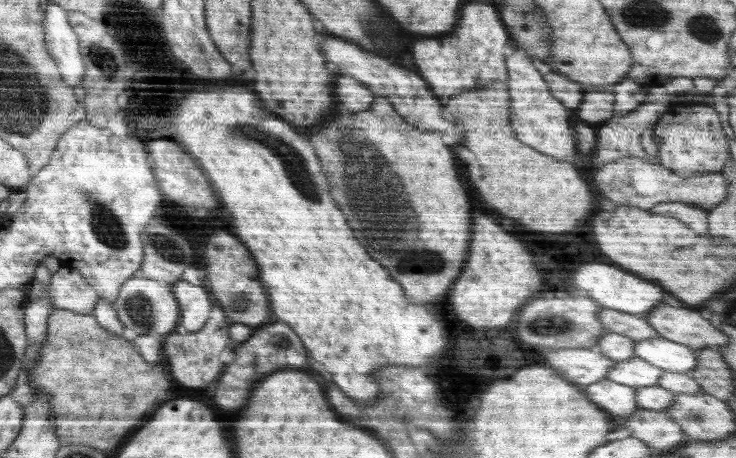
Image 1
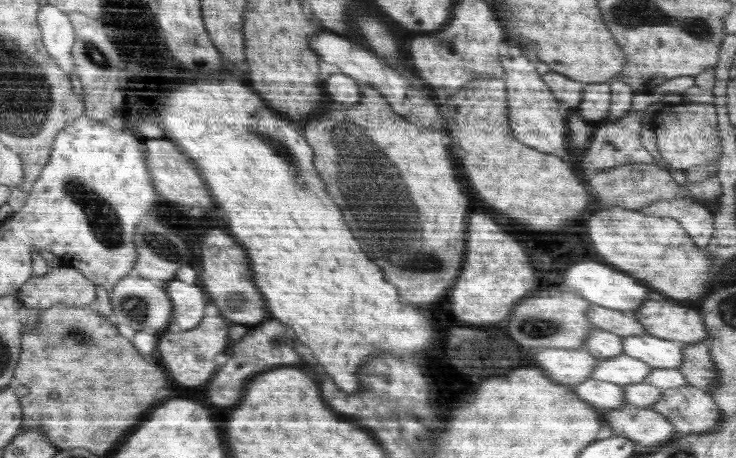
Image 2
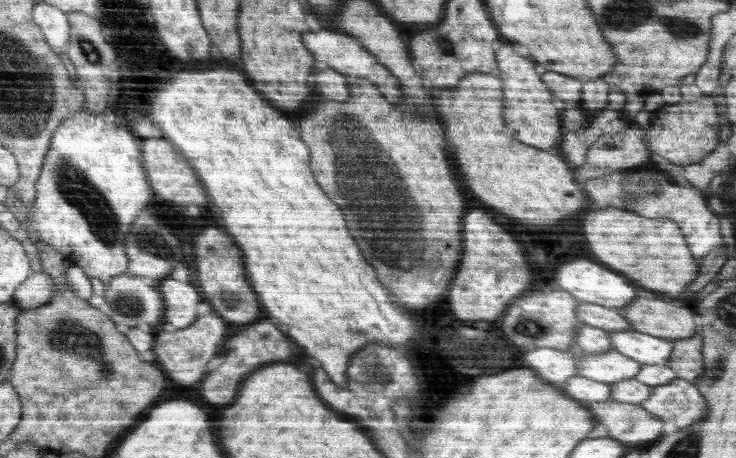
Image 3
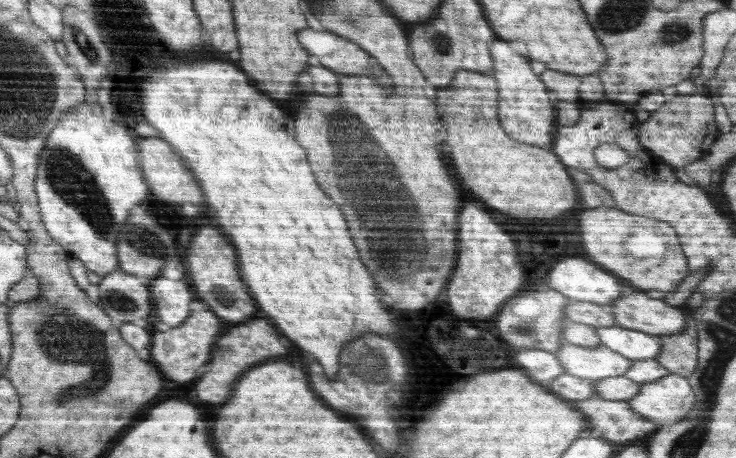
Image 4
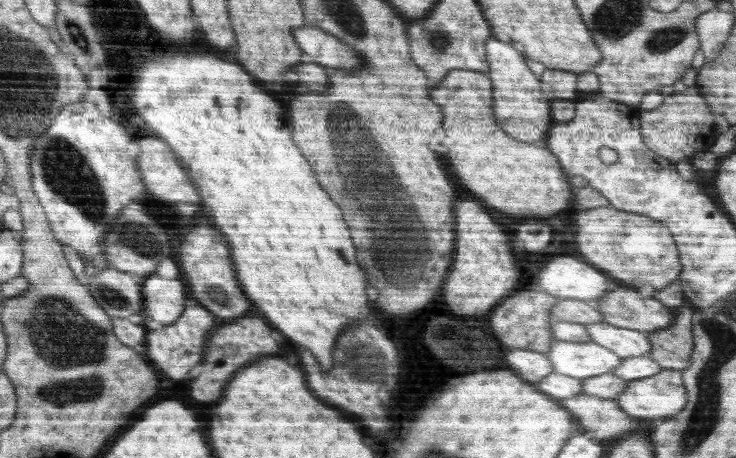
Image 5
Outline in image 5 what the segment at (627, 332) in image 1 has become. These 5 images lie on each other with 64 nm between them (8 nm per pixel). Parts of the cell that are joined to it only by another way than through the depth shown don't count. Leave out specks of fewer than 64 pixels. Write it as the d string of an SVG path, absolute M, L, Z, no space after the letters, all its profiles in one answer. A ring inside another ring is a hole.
M558 299L549 312L558 321L581 325L604 323L595 300Z

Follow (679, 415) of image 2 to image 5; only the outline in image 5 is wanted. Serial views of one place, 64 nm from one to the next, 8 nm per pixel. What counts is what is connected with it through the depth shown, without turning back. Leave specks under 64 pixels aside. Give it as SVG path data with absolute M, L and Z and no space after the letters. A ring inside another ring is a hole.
M660 369L660 372L648 378L636 379L627 382L627 387L613 399L619 404L628 416L643 419L652 419L655 422L674 416L685 408L688 390L684 385L684 376L679 370Z

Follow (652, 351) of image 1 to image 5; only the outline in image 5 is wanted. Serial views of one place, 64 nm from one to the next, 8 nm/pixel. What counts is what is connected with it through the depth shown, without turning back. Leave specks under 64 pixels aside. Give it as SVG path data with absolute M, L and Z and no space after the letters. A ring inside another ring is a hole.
M606 323L587 324L585 329L592 342L604 346L621 358L649 354L651 344L642 331L618 328Z

